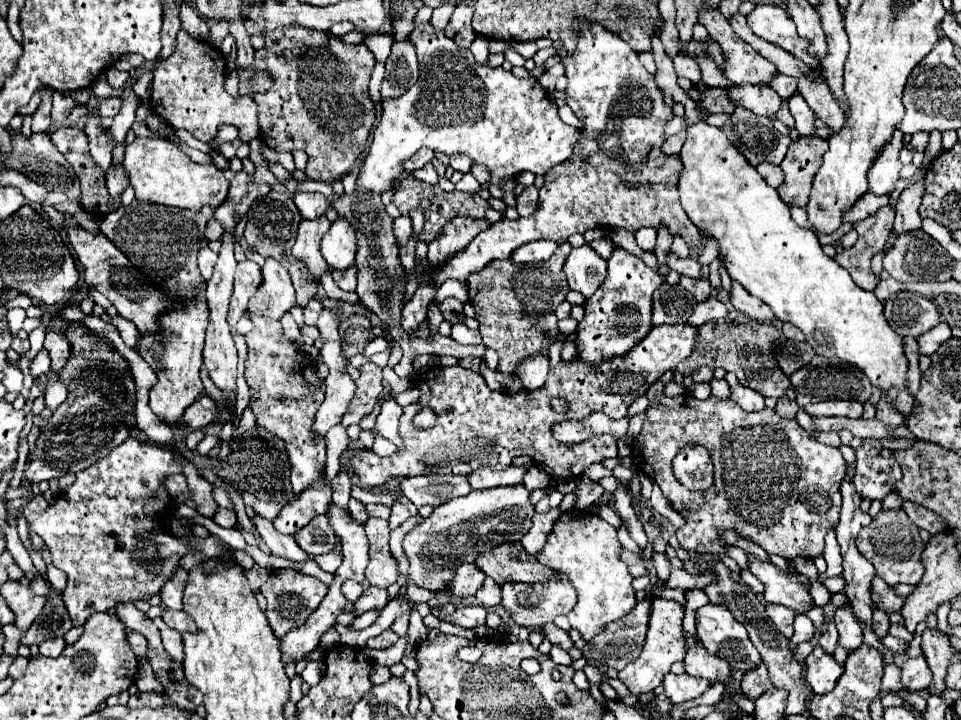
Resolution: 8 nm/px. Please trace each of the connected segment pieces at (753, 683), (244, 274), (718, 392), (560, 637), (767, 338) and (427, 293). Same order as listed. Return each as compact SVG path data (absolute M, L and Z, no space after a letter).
M761 663L761 667L755 667L753 671L745 673L743 679L741 679L741 691L751 697L751 699L757 699L761 697L765 691L769 691L773 687L773 683L769 681L769 675L767 675L767 667Z
M241 261L235 271L235 291L229 303L227 323L231 327L235 327L241 315L247 311L247 303L255 295L259 285L261 285L261 267L253 261Z
M713 379L711 381L711 389L713 389L715 397L729 399L729 383L725 383L725 379Z
M545 623L545 627L541 627L541 633L545 635L545 639L549 639L553 645L559 645L563 649L571 649L573 641L569 639L567 631L559 629L555 623Z
M731 313L721 321L707 323L697 333L697 347L695 355L689 357L691 369L697 369L701 365L715 365L723 367L729 373L735 373L737 379L747 385L749 389L759 391L765 397L783 397L785 391L791 387L789 377L785 377L773 359L771 343L779 339L779 329L773 323L757 323L755 319L749 319L745 315Z
M425 281L425 283L415 291L415 295L411 297L411 301L407 301L407 303L403 305L399 325L401 325L407 333L417 331L417 329L421 327L421 323L427 319L427 309L429 309L429 303L431 303L433 293L435 293L433 289L435 289L435 287L433 287L429 281Z

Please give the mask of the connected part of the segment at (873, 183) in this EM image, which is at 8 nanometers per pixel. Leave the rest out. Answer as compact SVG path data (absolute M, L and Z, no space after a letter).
M893 131L893 139L881 147L881 159L869 167L869 189L877 195L889 193L895 187L895 181L899 181L899 171L901 171L901 161L897 159L899 149L903 147L903 133Z

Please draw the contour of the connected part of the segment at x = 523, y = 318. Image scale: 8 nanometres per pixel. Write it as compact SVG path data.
M563 243L547 261L517 265L505 259L489 263L483 271L469 275L469 299L477 311L479 333L483 343L499 353L499 371L515 373L521 357L549 347L545 333L557 335L555 307L565 301L565 295L569 293L569 285L565 283L563 273L563 263L569 251L571 245Z

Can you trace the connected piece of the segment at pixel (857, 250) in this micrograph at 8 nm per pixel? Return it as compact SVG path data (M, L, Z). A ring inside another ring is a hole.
M885 205L871 217L853 223L853 229L859 233L857 243L851 249L835 255L835 261L845 267L853 281L865 291L873 291L877 285L877 277L871 271L871 259L885 247L889 239L895 219L893 211L895 209L891 205Z

